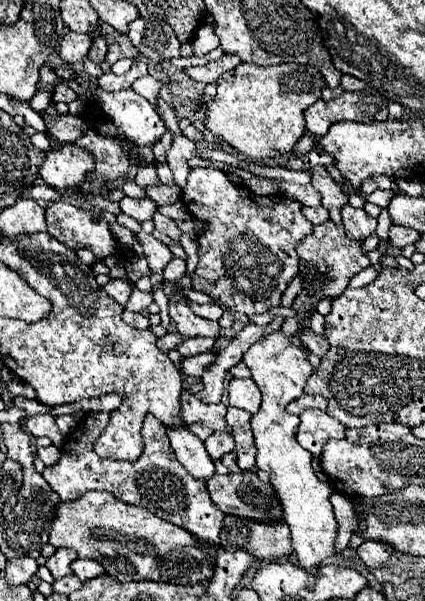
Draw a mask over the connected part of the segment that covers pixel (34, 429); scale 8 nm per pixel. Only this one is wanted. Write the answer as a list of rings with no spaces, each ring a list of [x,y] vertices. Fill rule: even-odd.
[[[39,413],[35,416],[31,416],[31,418],[27,418],[27,422],[23,424],[23,428],[25,428],[27,434],[33,434],[33,436],[47,436],[47,438],[51,438],[51,444],[55,444],[57,448],[61,448],[65,434],[57,428],[57,424],[55,423],[55,418],[49,413]]]

